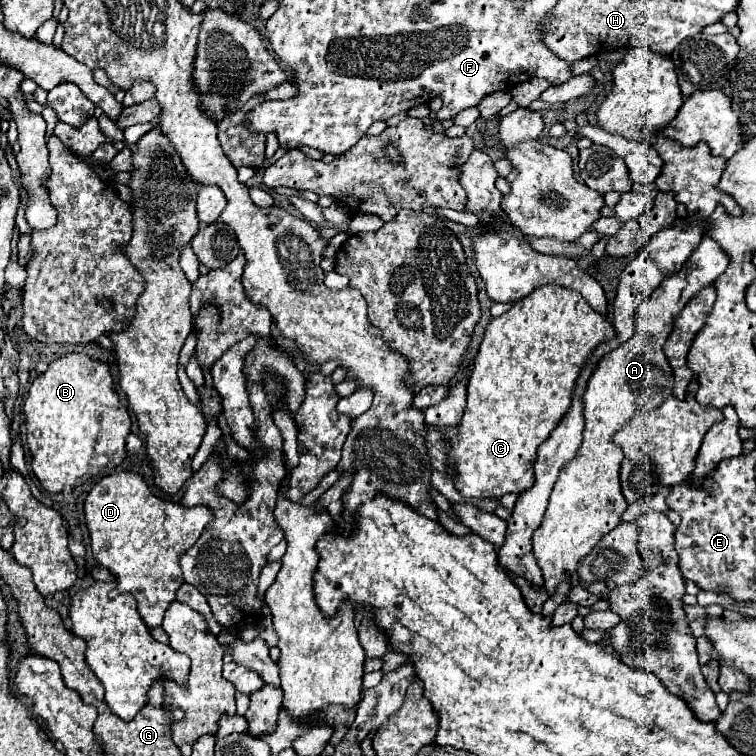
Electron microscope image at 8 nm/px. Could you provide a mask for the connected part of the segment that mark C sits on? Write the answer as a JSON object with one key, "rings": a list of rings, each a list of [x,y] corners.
{"rings":[[[556,284],[540,286],[486,326],[484,340],[468,378],[464,416],[456,426],[442,432],[450,442],[446,466],[452,468],[448,468],[448,472],[454,478],[456,490],[464,494],[464,498],[498,500],[504,494],[522,494],[534,486],[534,458],[538,446],[548,440],[550,432],[568,412],[576,378],[588,356],[598,344],[610,338],[614,338],[614,326],[610,320],[596,314],[576,290]]]}

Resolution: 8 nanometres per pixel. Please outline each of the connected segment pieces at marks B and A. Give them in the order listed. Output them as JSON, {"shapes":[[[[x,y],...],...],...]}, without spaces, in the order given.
{"shapes":[[[[86,354],[60,356],[30,384],[22,410],[26,416],[26,440],[32,454],[32,472],[46,492],[60,492],[64,486],[80,486],[92,476],[102,476],[114,470],[124,460],[124,438],[130,434],[130,416],[120,404],[110,370],[104,362],[96,362]]],[[[704,236],[702,242],[696,246],[696,250],[690,254],[690,258],[686,260],[684,268],[678,274],[672,274],[668,278],[664,278],[664,282],[660,284],[658,290],[654,290],[654,294],[644,300],[638,310],[636,310],[636,332],[634,336],[620,344],[616,350],[608,352],[600,362],[596,372],[592,374],[588,388],[584,392],[584,440],[582,446],[578,450],[578,454],[560,470],[560,476],[552,488],[548,506],[544,519],[540,527],[534,532],[532,537],[532,552],[538,560],[538,566],[542,570],[542,578],[544,578],[544,590],[548,594],[554,594],[556,586],[560,582],[568,582],[572,572],[578,570],[578,562],[580,558],[584,558],[586,554],[590,554],[590,550],[598,544],[598,540],[608,534],[614,526],[620,524],[622,520],[622,512],[628,508],[628,504],[622,500],[622,490],[620,490],[620,478],[618,478],[618,470],[620,470],[620,446],[616,446],[612,442],[612,436],[636,414],[636,410],[640,410],[648,400],[666,400],[668,396],[672,396],[672,386],[674,386],[674,378],[672,378],[672,368],[662,352],[662,346],[666,342],[666,338],[670,336],[672,328],[674,328],[674,314],[680,314],[682,308],[686,306],[686,302],[698,294],[702,288],[710,286],[720,274],[724,274],[724,270],[728,268],[730,258],[728,254],[718,246],[718,242],[714,242],[710,236]]]]}

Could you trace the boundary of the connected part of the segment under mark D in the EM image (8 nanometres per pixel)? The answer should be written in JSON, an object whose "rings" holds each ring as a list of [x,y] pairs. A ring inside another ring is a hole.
{"rings":[[[114,472],[94,484],[86,496],[84,514],[94,558],[110,570],[120,592],[134,594],[146,628],[160,628],[164,612],[176,600],[178,586],[184,584],[178,558],[192,548],[202,530],[212,522],[210,508],[184,508],[182,504],[162,500],[152,494],[142,474]]]}

